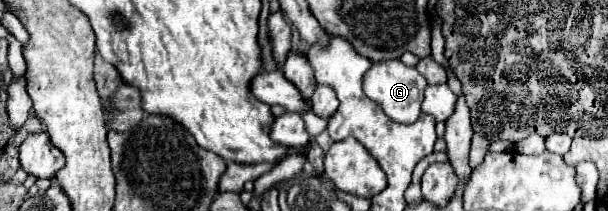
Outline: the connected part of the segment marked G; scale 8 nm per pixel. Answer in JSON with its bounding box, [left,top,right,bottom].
[364,59,426,125]

